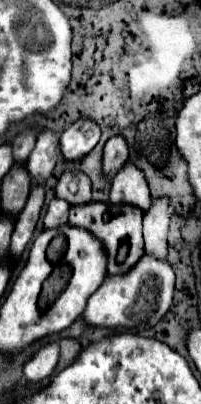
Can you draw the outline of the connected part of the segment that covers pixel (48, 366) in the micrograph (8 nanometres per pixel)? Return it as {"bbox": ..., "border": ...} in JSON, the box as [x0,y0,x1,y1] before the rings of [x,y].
{"bbox":[25,344,59,384],"border":[[[53,344],[49,346],[43,346],[27,364],[25,364],[25,378],[29,384],[37,384],[45,378],[49,378],[57,366],[57,358],[59,358],[59,352]]]}

